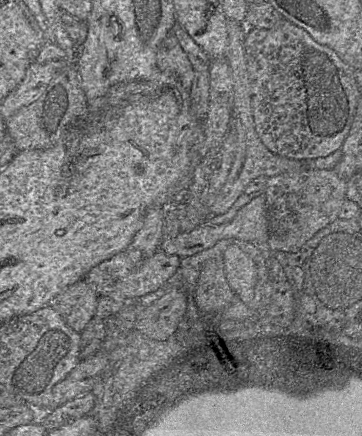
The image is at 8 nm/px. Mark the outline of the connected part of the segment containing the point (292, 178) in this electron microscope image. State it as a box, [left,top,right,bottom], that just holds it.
[264,169,346,252]

